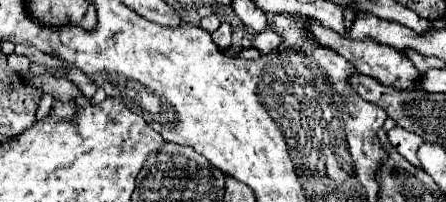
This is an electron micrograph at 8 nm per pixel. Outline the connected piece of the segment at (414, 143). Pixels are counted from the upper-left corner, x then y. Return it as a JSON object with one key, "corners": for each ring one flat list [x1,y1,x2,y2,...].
{"corners":[[396,125,392,131,388,131,388,139,390,139,390,143,394,145,394,149,396,149,404,159,408,159,412,165,420,167,418,157,416,157,416,149,424,143,424,139,422,139,420,135,410,133,410,131,406,131,406,129,402,129,402,127]]}

